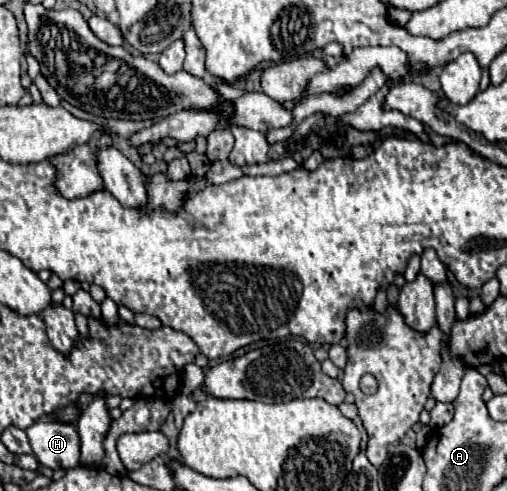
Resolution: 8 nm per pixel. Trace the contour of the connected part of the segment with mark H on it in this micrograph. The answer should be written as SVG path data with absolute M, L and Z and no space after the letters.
M40 419L26 429L36 459L50 469L72 469L78 465L80 439L70 423Z

